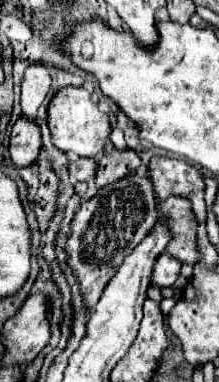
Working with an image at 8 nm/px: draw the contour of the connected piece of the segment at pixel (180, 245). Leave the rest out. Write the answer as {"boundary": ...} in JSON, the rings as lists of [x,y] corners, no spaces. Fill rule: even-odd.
{"boundary":[[[168,197],[160,205],[160,221],[168,225],[172,239],[166,251],[180,263],[196,263],[196,217],[184,197]]]}

